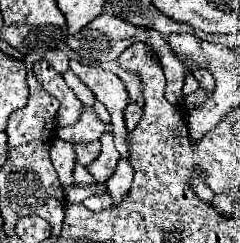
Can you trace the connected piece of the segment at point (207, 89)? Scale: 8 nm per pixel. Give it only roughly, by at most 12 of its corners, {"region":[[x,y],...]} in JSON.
{"region":[[198,68],[193,75],[201,90],[211,96],[215,80],[205,68]]}

